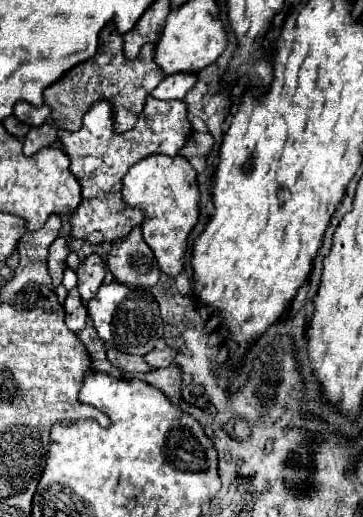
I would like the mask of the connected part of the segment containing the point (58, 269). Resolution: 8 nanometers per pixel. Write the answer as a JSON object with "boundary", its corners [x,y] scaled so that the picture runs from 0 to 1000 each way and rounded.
{"boundary":[[[157,460],[140,480],[135,480],[135,495],[129,495],[129,511],[135,511],[135,530],[146,538],[146,553],[163,553],[174,542],[174,522],[179,522],[179,499],[190,491],[190,480],[179,472],[174,460]]]}

